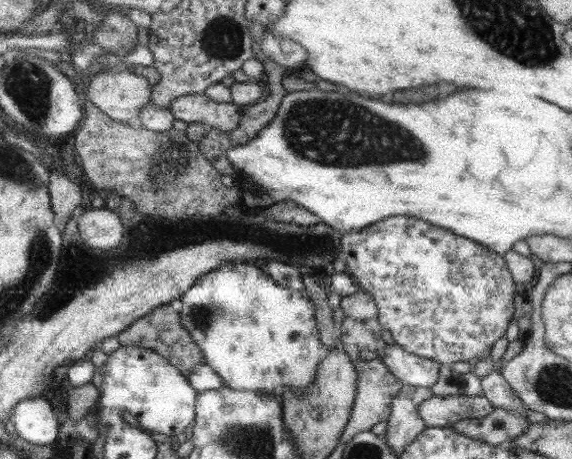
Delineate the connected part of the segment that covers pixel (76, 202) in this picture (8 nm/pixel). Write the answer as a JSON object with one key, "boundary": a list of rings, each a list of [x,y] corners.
{"boundary":[[[55,171],[50,173],[49,191],[54,214],[58,215],[61,224],[65,224],[80,210],[80,202],[82,202],[80,188],[63,173]]]}

